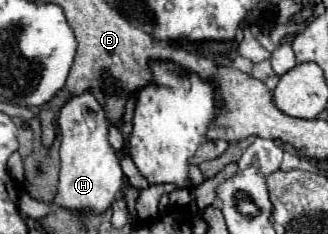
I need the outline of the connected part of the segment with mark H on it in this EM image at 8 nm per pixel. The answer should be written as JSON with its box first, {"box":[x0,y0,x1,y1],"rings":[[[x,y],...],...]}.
{"box":[56,93,124,213],"rings":[[[92,93],[72,97],[60,111],[60,183],[56,193],[56,205],[74,213],[106,213],[114,201],[114,195],[122,189],[124,173],[116,159],[114,149],[108,143],[108,123],[104,109]]]}

